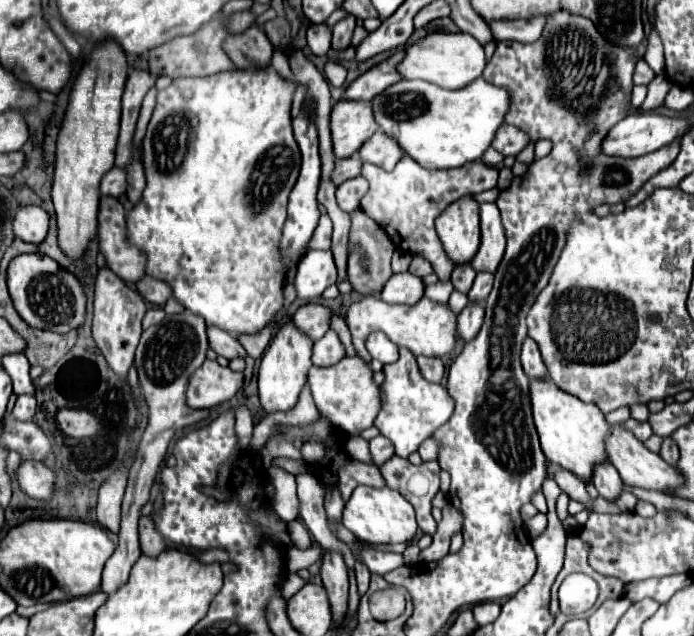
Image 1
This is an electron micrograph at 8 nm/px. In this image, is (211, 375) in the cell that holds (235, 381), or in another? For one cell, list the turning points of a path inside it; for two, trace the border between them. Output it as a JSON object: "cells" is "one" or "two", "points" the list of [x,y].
{"cells":"one","points":[[222,384]]}

